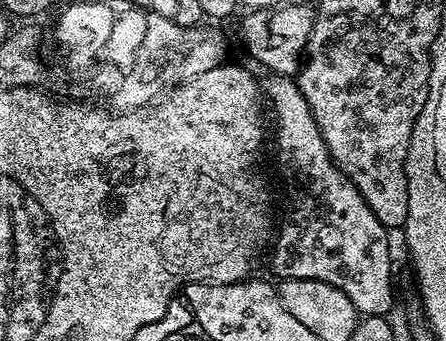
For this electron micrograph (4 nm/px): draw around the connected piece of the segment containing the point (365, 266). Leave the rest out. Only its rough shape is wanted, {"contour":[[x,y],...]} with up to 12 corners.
{"contour":[[289,75],[267,81],[285,218],[281,279],[395,305],[390,230]]}

